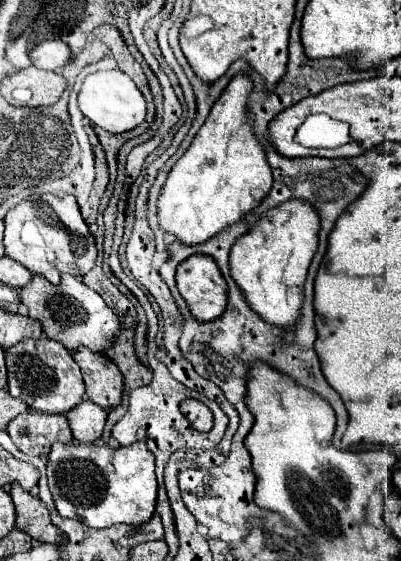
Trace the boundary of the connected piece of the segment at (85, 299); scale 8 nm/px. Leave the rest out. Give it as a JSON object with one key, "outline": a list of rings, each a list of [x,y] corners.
{"outline":[[[64,274],[58,286],[50,284],[44,276],[32,276],[30,284],[20,292],[20,300],[28,308],[28,316],[42,324],[44,334],[64,344],[70,352],[76,352],[80,346],[104,352],[122,330],[118,316],[108,308],[104,298],[70,274]]]}

